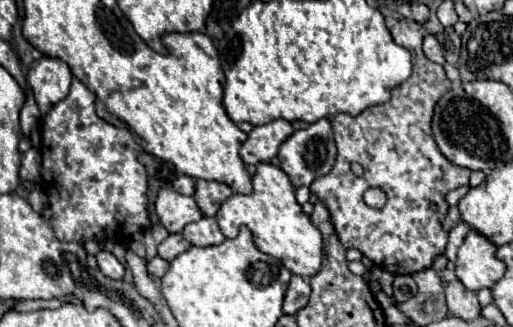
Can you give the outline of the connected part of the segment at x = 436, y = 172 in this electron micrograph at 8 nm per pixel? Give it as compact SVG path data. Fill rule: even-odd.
M401 19L397 25L391 27L391 35L401 47L405 47L411 53L413 75L405 83L401 83L399 87L395 87L391 91L391 101L387 101L383 105L373 105L357 117L351 117L347 113L337 113L331 119L331 125L335 131L335 143L337 143L337 151L339 151L337 161L335 161L335 167L331 169L331 173L327 173L327 177L315 179L309 189L327 207L327 211L331 215L331 223L337 233L337 239L341 241L341 245L345 249L361 251L379 269L389 271L393 275L403 275L403 273L411 275L411 273L431 267L433 259L445 251L447 233L441 229L441 219L447 213L445 195L451 189L467 185L471 171L449 163L437 149L437 143L431 135L431 117L433 117L435 103L447 89L451 89L451 81L447 79L445 69L441 65L429 61L421 49L427 29L419 23L415 23L413 19ZM353 161L361 163L361 167L363 167L361 177L357 177L351 171ZM367 187L379 187L385 191L387 203L383 205L383 209L371 209L365 205L363 193L367 191ZM429 203L435 203L437 211L433 211L429 207Z

